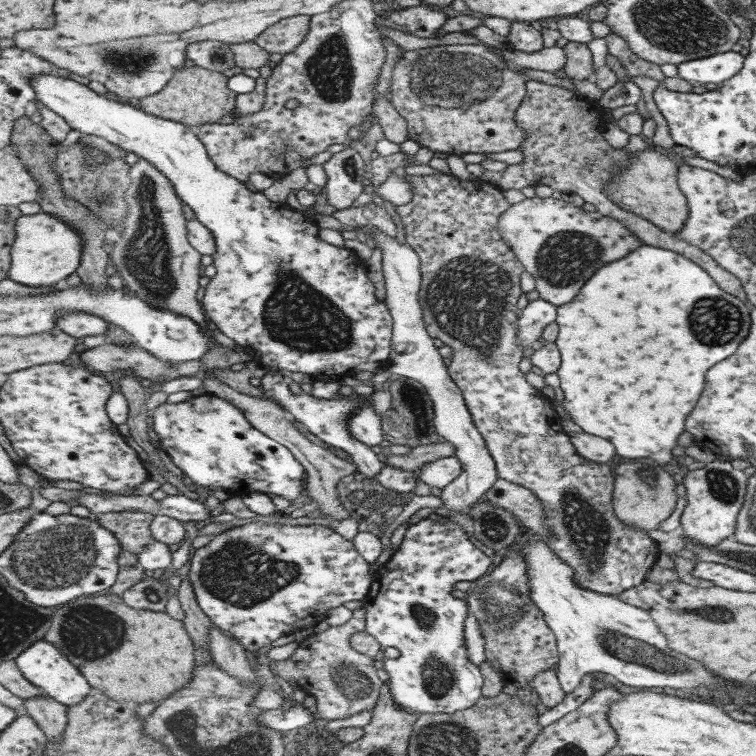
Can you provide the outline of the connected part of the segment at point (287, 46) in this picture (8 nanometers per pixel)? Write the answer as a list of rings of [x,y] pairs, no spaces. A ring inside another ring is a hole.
[[[307,15],[280,20],[254,41],[267,52],[277,52],[284,56],[305,42],[310,31],[311,20],[312,17]]]

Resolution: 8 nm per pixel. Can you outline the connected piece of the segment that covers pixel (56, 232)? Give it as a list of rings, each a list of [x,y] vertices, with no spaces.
[[[40,211],[17,220],[16,242],[12,248],[12,267],[8,278],[25,286],[61,285],[67,276],[77,272],[83,258],[83,239],[63,220]]]

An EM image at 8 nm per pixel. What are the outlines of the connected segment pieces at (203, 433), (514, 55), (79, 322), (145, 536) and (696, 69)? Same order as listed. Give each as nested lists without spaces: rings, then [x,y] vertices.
[[[206,393],[175,404],[163,403],[153,411],[153,427],[160,439],[159,447],[167,452],[172,462],[195,484],[213,486],[233,495],[243,496],[252,491],[259,494],[276,494],[285,500],[297,500],[306,492],[305,479],[307,472],[289,447],[279,444],[277,440],[259,432],[245,418],[244,409],[234,406],[224,397]]]
[[[549,46],[535,52],[525,52],[515,48],[503,49],[504,60],[513,61],[515,65],[545,72],[557,72],[567,62],[565,47]]]
[[[69,312],[63,314],[57,320],[57,327],[63,329],[67,334],[75,338],[85,338],[85,336],[97,336],[97,334],[107,335],[109,323],[99,316],[87,314],[87,312]]]
[[[136,509],[123,512],[113,511],[103,514],[98,519],[101,525],[116,534],[122,547],[140,556],[143,547],[155,541],[151,532],[151,523],[155,516],[155,514]]]
[[[729,50],[695,60],[686,60],[676,64],[678,77],[687,82],[699,84],[719,84],[729,80],[741,70],[744,56],[738,51]]]

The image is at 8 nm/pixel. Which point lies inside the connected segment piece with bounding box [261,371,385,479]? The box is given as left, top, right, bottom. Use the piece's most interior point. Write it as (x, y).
(328, 420)

